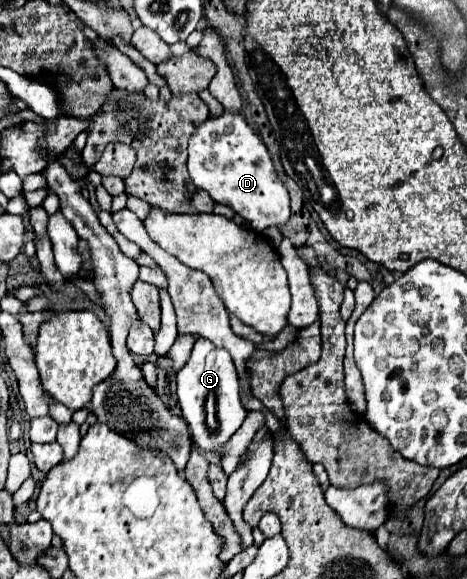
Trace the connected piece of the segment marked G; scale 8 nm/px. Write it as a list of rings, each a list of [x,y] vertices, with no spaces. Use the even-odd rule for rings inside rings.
[[[199,338],[193,346],[189,362],[177,372],[177,396],[179,406],[183,412],[183,418],[189,424],[193,442],[211,454],[221,454],[221,448],[229,442],[229,438],[239,430],[243,424],[247,410],[243,408],[239,400],[239,382],[237,382],[237,370],[233,366],[231,354],[227,350],[217,350],[215,344]],[[211,402],[215,418],[217,418],[217,430],[209,430],[207,426],[207,404]]]

